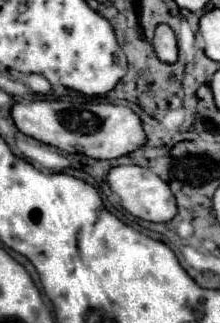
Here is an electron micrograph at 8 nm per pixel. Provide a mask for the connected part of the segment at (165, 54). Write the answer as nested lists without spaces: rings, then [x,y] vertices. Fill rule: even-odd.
[[[158,25],[156,35],[154,35],[154,51],[160,61],[164,63],[174,63],[178,57],[178,47],[176,47],[176,35],[168,25]]]

